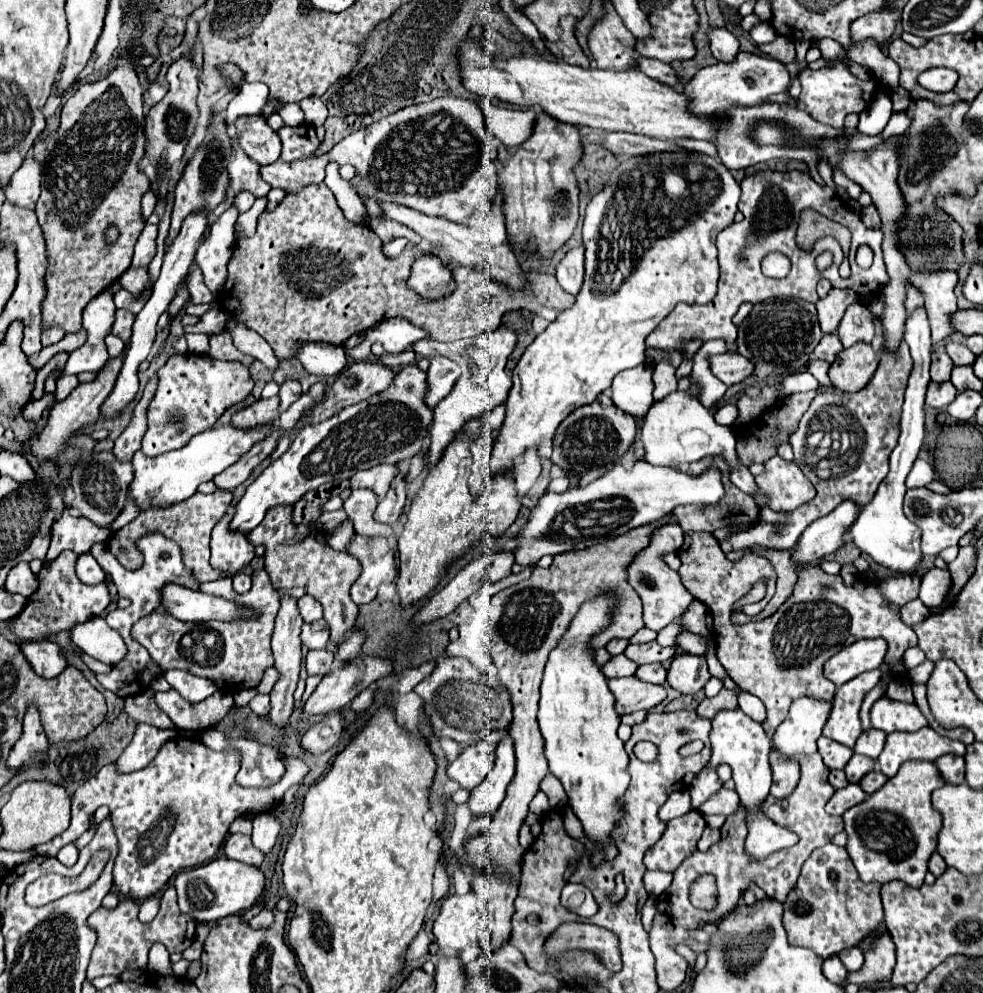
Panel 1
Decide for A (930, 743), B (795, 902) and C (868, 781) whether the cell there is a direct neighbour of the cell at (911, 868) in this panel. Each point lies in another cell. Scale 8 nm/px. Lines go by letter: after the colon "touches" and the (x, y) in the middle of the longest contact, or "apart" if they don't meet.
A: touches (911, 760)
B: touches (856, 869)
C: touches (878, 789)

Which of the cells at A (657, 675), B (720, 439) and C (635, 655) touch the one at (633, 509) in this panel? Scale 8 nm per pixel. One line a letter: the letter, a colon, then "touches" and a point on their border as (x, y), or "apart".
A: apart
B: touches (663, 465)
C: apart

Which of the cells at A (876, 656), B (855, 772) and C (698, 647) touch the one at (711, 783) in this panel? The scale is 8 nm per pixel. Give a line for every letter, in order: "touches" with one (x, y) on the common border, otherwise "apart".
A: apart
B: apart
C: apart

